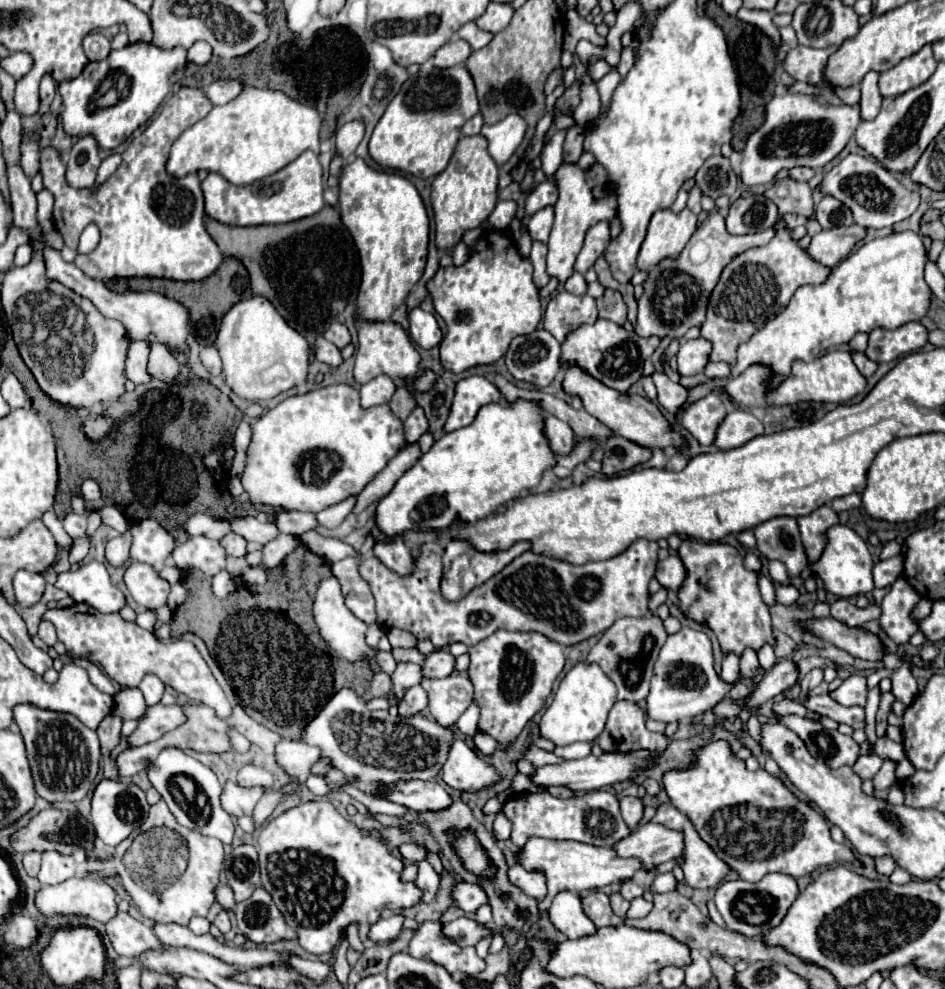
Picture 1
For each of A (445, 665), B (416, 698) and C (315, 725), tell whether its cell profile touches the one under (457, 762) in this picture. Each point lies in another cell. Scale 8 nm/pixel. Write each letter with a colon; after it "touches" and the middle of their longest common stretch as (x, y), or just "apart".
A: apart
B: apart
C: touches (447, 756)

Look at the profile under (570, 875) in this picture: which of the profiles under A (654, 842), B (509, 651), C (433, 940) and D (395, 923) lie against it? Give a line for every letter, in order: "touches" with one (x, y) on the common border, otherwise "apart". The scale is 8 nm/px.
A: touches (627, 857)
B: apart
C: apart
D: apart

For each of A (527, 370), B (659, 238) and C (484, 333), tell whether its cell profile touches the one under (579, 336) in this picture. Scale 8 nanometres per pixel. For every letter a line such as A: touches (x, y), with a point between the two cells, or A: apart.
A: touches (559, 356)
B: apart
C: apart

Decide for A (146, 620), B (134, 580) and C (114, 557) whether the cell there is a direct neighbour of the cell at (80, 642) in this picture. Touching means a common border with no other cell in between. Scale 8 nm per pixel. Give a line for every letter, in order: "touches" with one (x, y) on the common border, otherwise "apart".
A: touches (143, 628)
B: apart
C: apart

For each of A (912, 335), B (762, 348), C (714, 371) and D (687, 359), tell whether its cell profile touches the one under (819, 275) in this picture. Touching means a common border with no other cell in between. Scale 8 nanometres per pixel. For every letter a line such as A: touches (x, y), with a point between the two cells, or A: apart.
A: apart
B: touches (779, 313)
C: touches (721, 361)
D: touches (711, 345)

